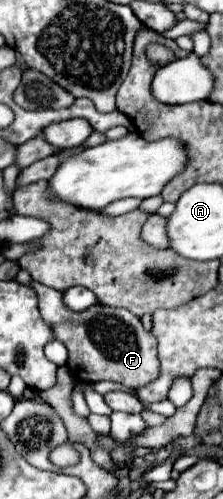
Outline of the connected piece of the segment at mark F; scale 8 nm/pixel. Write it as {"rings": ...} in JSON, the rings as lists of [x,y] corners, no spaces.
{"rings":[[[41,283],[31,285],[39,295],[39,311],[43,321],[53,329],[55,339],[59,339],[67,351],[67,367],[69,373],[79,381],[125,381],[121,385],[129,385],[137,389],[159,375],[159,359],[157,359],[157,339],[151,331],[141,325],[141,319],[125,309],[93,305],[85,311],[71,311],[63,303],[63,293]]]}

